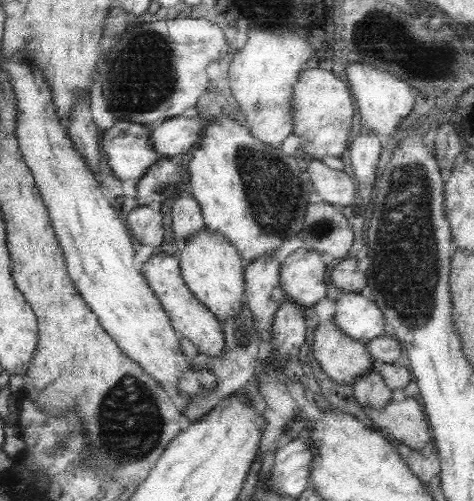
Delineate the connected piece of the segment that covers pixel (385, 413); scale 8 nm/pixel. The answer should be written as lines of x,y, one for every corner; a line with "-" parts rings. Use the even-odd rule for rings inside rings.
415,399
392,400
384,409
365,407
363,411
371,420
371,427
391,435
411,450
421,452
428,444
433,444
430,423
421,404

